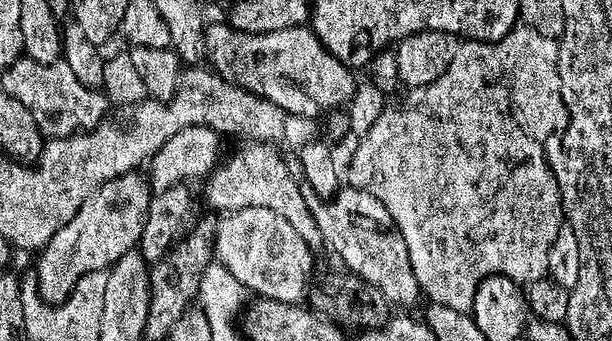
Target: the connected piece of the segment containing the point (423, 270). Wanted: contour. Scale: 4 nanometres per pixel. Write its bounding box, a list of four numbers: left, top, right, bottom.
[349,26,566,310]

